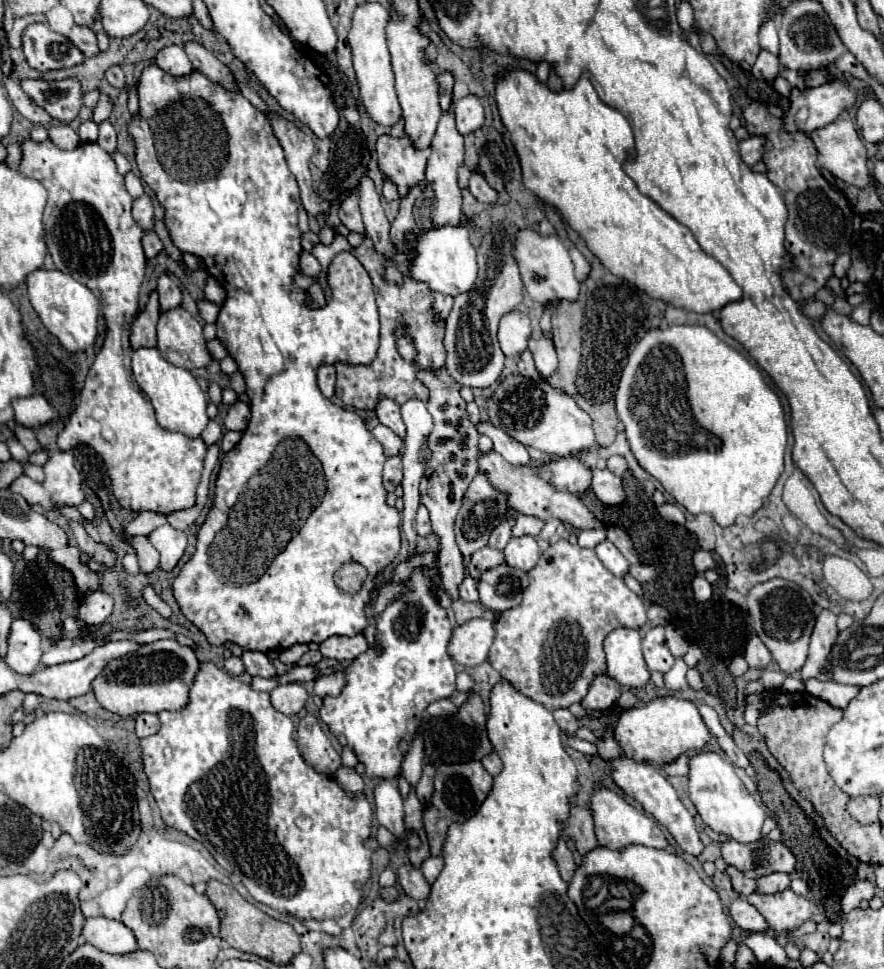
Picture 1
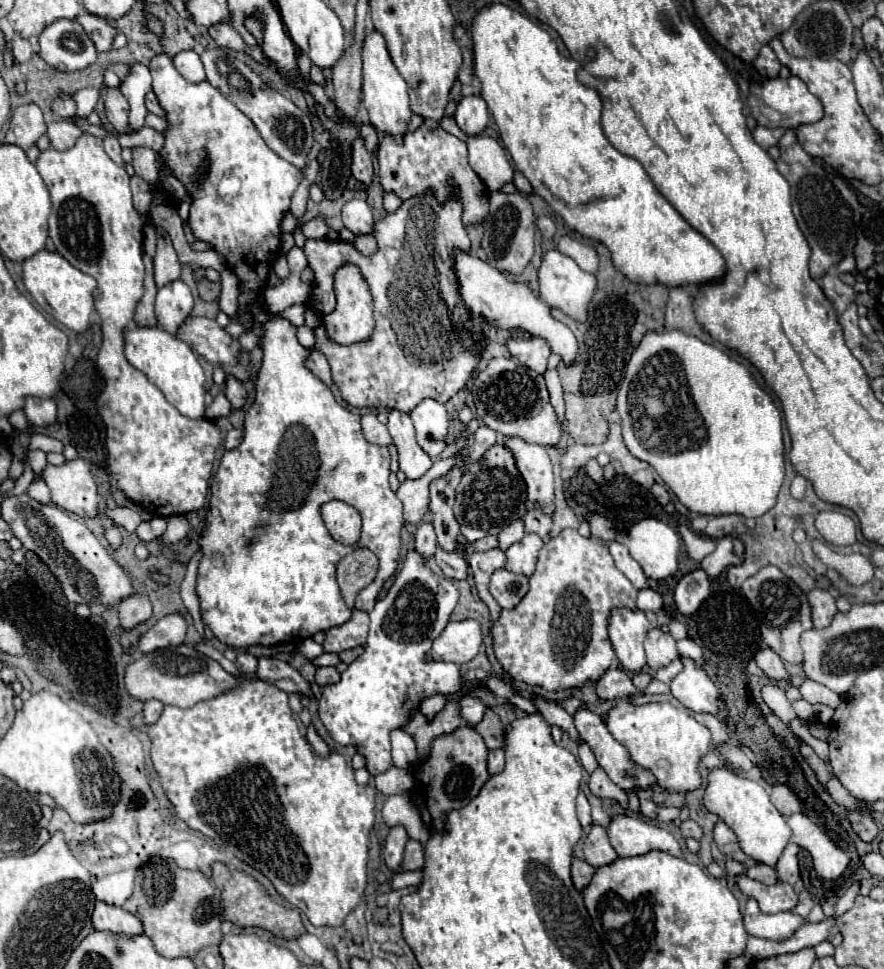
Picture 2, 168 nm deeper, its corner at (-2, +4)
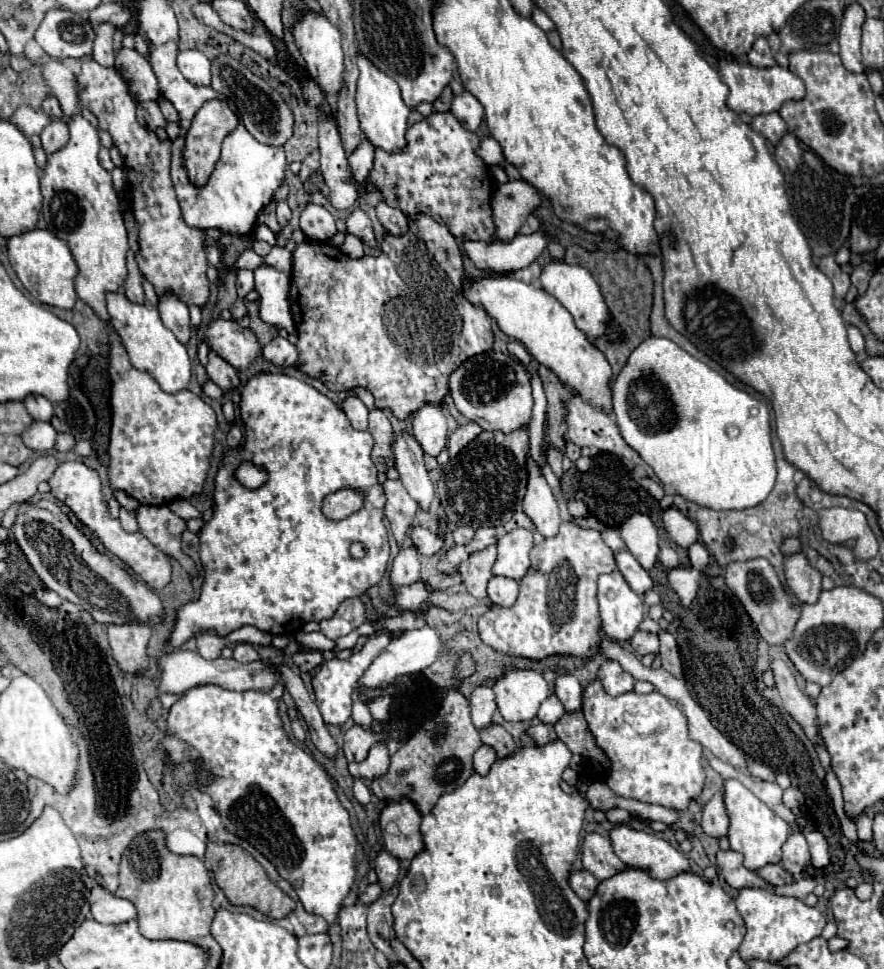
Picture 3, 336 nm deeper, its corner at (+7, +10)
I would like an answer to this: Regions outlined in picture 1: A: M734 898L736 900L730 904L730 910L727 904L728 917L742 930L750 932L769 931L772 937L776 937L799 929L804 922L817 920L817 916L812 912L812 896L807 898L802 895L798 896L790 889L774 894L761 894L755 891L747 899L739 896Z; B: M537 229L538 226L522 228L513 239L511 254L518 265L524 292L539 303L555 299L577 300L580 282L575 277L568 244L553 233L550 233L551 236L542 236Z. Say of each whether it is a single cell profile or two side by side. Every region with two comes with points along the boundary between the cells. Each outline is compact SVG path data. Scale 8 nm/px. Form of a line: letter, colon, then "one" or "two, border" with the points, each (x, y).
A: two, border (746, 899), (760, 912), (767, 923), (767, 930)
B: one

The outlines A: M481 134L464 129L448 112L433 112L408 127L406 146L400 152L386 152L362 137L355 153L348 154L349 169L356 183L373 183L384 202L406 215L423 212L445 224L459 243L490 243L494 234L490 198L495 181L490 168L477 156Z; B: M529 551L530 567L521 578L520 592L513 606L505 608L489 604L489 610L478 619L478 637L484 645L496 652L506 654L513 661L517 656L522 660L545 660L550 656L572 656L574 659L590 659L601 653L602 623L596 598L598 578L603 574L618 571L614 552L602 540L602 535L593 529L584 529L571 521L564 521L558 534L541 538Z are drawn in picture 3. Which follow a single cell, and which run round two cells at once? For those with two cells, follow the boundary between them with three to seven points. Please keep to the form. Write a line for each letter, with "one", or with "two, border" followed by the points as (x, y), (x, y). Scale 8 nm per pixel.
A: two, border (375, 147), (373, 150), (373, 162), (367, 176), (368, 180)
B: one

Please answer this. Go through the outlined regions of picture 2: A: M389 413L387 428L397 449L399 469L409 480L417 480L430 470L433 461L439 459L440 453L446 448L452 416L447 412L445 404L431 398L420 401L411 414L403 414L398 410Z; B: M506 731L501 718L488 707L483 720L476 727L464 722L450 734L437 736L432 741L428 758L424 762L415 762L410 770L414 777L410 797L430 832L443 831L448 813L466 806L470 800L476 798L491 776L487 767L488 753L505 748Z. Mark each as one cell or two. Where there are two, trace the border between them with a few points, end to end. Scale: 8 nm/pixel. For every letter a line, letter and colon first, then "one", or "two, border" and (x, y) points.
A: two, border (409, 414), (418, 445), (433, 460)
B: two, border (475, 727), (482, 739), (489, 750)

